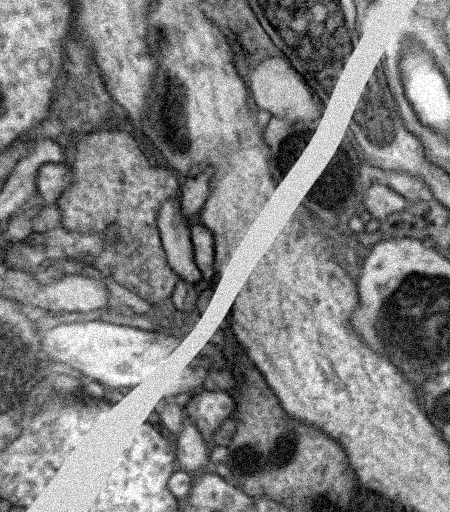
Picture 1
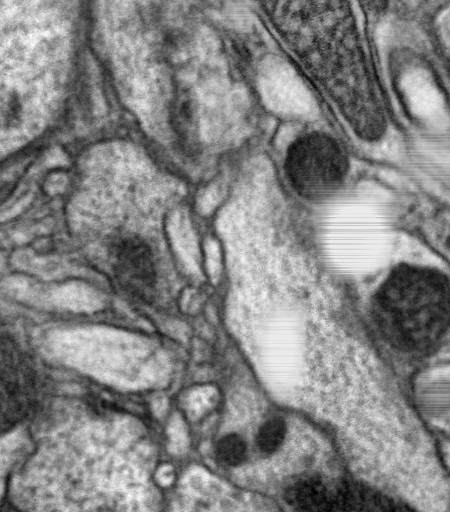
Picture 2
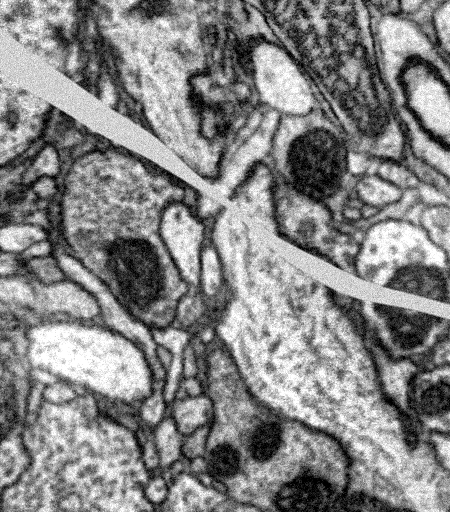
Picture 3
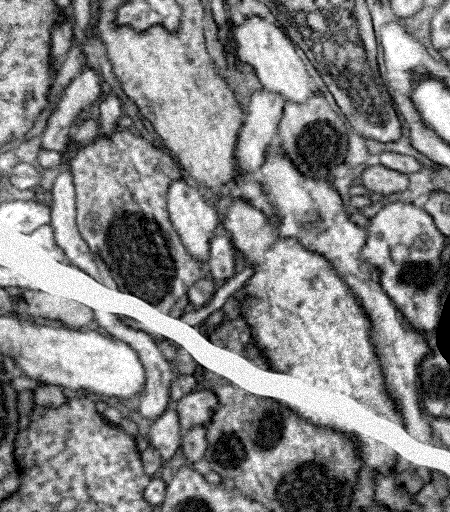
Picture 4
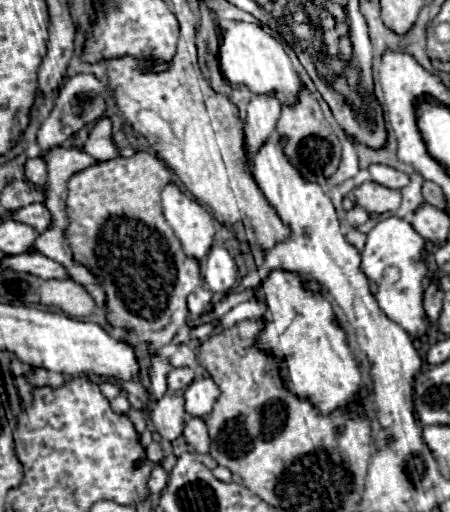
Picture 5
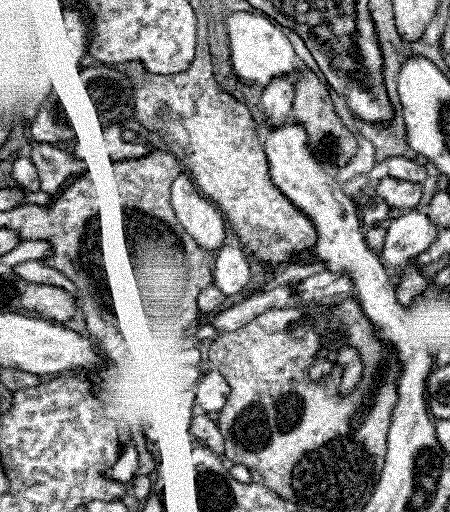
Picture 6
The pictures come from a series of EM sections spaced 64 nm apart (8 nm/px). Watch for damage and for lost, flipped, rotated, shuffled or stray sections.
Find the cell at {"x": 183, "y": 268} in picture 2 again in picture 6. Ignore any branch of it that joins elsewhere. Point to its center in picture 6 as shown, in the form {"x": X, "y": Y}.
{"x": 200, "y": 220}

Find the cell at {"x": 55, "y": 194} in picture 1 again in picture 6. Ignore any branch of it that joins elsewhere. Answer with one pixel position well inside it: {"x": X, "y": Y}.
{"x": 24, "y": 171}

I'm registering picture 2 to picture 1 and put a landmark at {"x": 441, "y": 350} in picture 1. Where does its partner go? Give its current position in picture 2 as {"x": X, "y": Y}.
{"x": 430, "y": 342}

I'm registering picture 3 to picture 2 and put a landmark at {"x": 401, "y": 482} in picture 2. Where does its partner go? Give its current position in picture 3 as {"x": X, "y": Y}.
{"x": 400, "y": 484}

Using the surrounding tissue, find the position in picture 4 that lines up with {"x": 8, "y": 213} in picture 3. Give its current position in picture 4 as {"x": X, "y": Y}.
{"x": 19, "y": 190}

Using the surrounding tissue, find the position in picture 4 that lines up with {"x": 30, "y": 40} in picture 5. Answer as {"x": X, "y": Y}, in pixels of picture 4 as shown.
{"x": 34, "y": 31}

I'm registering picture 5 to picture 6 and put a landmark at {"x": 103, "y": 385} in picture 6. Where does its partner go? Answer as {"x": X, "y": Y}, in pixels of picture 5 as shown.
{"x": 116, "y": 382}

